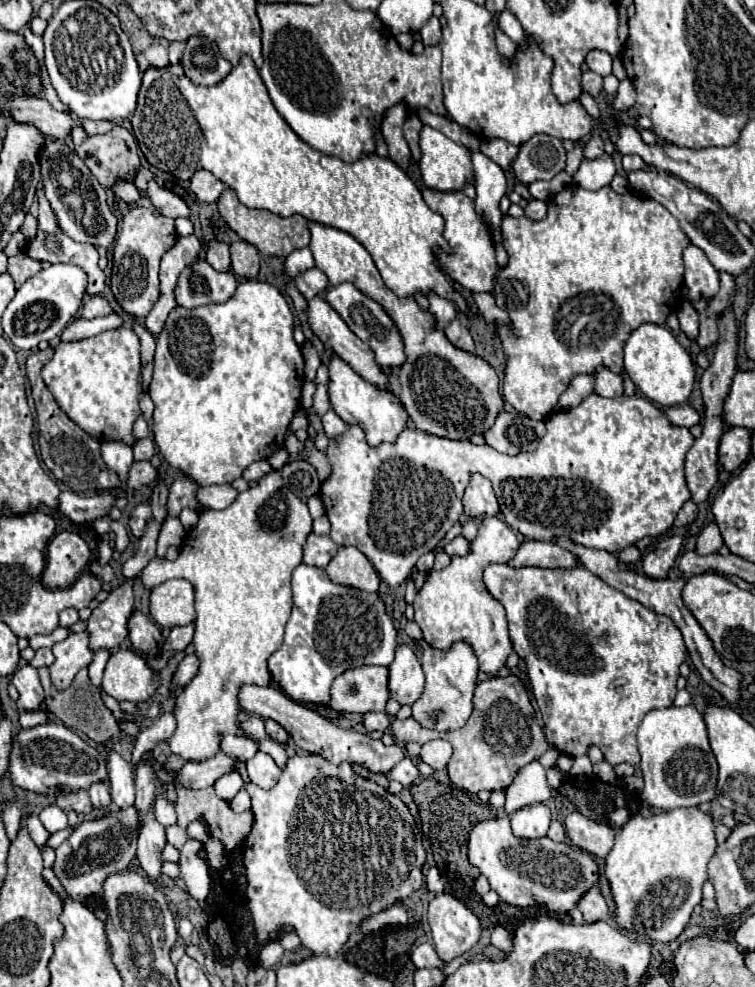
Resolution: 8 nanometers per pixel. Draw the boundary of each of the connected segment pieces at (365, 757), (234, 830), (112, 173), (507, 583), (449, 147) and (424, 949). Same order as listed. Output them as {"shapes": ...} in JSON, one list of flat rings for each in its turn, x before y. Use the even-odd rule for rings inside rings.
{"shapes":[[[245,685,245,687,241,687,239,699,241,699,241,707,247,713,261,715,263,719,277,721,291,735,293,743,299,749,303,749,307,753,323,755,331,763,349,761,349,763,359,763,359,765,367,767,373,773,387,773,393,765,397,765,405,757,405,751,403,751,401,745,395,743,395,745,387,747,381,741,369,739,365,733,341,729,341,727,333,725,331,721,327,721,325,717,321,717,319,713,315,713,315,711,311,711,311,709,295,703,293,699,289,699,283,691,279,691,275,687,253,687,253,685]],[[177,787,177,805,175,805,175,809,177,809,177,819,179,819,177,825,179,827,187,827,191,821,203,817,209,823,211,837,219,839,223,843,225,851,235,849,245,839,245,835,249,835,251,825,253,825,253,813,251,811,243,811,243,815,233,813,231,807,229,807,229,801,217,797,213,787,201,789,201,791,189,791,185,787]],[[125,127,89,137,77,147,77,155,103,187,111,187,117,181,133,181,139,169,139,147]],[[487,565,485,571,483,571,483,583,485,583,487,591,491,593,491,597,497,599,507,611,509,637,511,637,511,643,513,643,513,651,527,663,527,675,529,675,529,681,533,683,531,687,533,687,537,705,539,705,541,715,543,715,547,741,559,753,567,753,571,757,587,755,587,749,591,745,597,745,603,751,605,761,609,761,611,765,619,765,619,763,639,765,639,751,637,751,637,739,635,739,637,727,649,711,673,705,673,699,675,699,675,693,677,693,675,683,677,683,677,677,679,677,679,667,687,657,687,647,685,647,681,631,675,627,675,623,667,615,657,615,655,611,643,607,639,601,633,601,627,595,623,595,621,591,609,587,605,581,597,579,597,575,593,575,591,571,585,571,585,567,581,567,581,565,575,565,571,569,539,569,539,567,513,569,509,565]],[[423,125,419,131,419,149,421,149,421,159,419,159,419,171,423,185,435,191,459,191,467,181,473,183,473,167,469,159,469,151,449,137,445,137,441,131]],[[429,943,417,945,417,947,413,949,413,953,411,953,411,961,415,963,415,967,427,967,427,969,431,969,431,967,443,969,443,967,445,967,445,961,437,955,435,947,429,945]]]}

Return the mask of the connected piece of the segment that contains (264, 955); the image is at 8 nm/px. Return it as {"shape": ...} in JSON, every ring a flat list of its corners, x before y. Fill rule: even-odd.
{"shape":[[271,941,261,947,259,959,261,959,261,967,265,967,265,969,281,963,283,957,285,957,285,949,279,945,279,941]]}

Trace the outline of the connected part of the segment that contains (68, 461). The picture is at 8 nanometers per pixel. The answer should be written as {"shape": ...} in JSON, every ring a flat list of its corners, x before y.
{"shape":[[53,349,37,351,27,357,27,379,31,383,31,397,35,401,37,409,37,423,39,423,39,449,41,449,41,459,47,465,47,469,61,481,65,483,71,491,75,493,91,493,93,489,117,489,121,487,121,479,117,477,115,471,111,471,99,453,99,443,87,435,77,423,73,423,57,405,53,399,51,391,45,387,41,379,41,369,47,365,53,357]]}

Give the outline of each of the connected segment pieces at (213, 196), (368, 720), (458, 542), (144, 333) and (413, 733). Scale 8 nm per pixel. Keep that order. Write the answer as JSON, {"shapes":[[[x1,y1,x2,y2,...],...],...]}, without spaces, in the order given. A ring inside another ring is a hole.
{"shapes":[[[197,171,193,177,191,177,191,189,193,189,193,193,201,199,201,201,205,201,205,203,213,203,213,201,217,201,219,199,219,195,221,195,221,191,225,191,225,183,223,181,219,181,213,173,209,173,209,171]],[[381,711,381,713,365,713,363,715,363,727,367,729,367,731,387,731,389,729,389,715,385,713,385,711]],[[459,535,459,537,455,537,453,541,449,541,449,543,443,547,443,551,445,551,447,555,451,555,451,557,465,557,465,555,469,553,469,541,467,541,463,535]],[[135,320,133,323,133,329,140,339,141,344,141,364,142,367,146,366,151,360,153,360,156,342,153,335,149,333,140,323]],[[395,719,391,723,391,733,399,743,409,743,409,741,425,743,427,739,439,739,439,731,423,729,415,719,405,719,405,721]]]}

